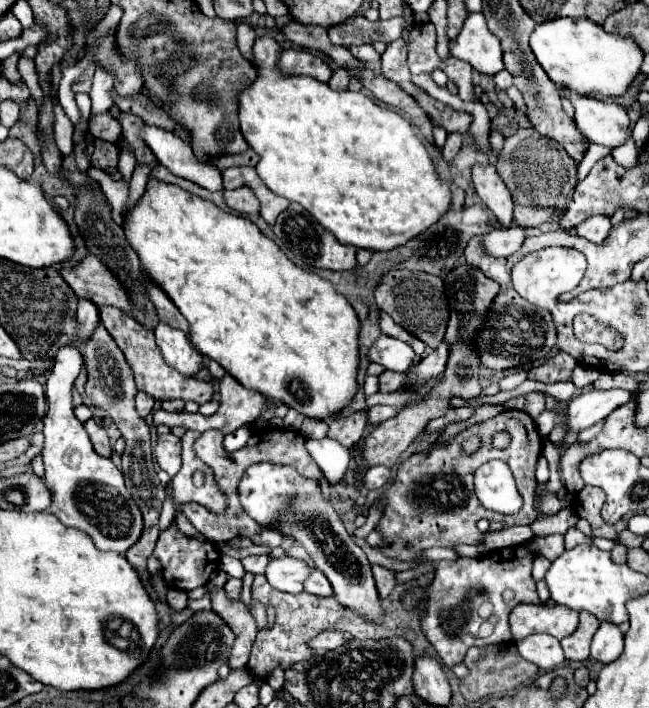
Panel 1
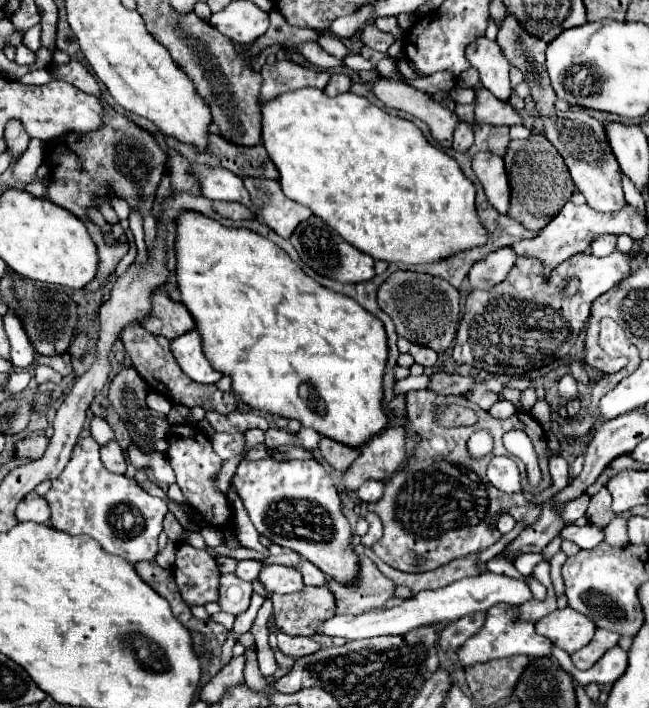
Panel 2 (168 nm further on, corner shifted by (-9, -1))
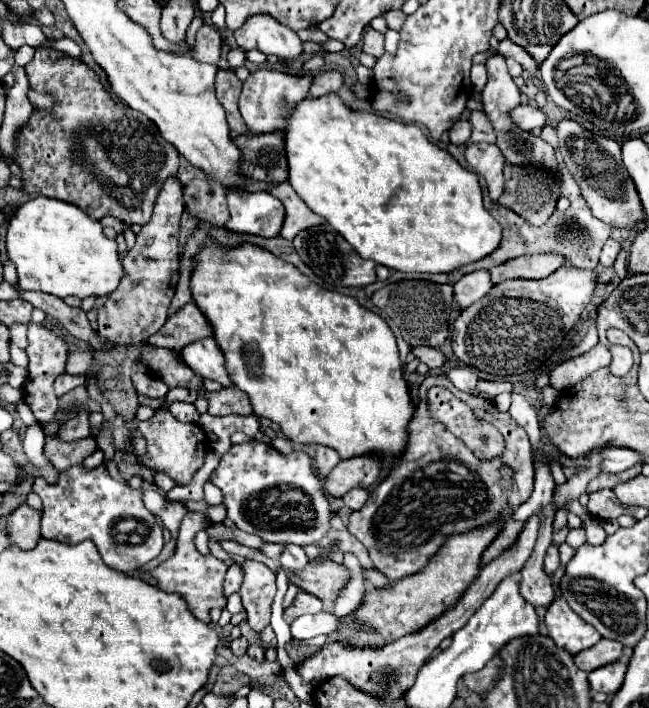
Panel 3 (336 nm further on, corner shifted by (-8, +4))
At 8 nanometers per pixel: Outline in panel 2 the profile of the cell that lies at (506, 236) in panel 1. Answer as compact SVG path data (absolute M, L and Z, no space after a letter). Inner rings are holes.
M510 247L498 249L498 253L492 253L484 261L476 263L468 273L472 291L490 289L490 287L502 283L514 263L516 263L516 257L514 257L514 251Z

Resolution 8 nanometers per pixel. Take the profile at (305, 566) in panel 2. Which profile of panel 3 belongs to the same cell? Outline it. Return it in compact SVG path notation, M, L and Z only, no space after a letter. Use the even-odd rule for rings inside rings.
M285 544L285 550L279 558L279 562L283 564L285 570L291 570L291 572L297 572L301 568L305 568L305 564L309 562L307 554L303 552L301 546L293 546L293 544Z

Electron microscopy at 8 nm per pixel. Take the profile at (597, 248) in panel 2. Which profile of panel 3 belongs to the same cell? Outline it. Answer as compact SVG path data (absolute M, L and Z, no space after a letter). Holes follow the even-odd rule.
M609 238L609 240L603 244L603 248L601 248L601 260L599 260L599 262L601 262L603 266L611 266L611 264L615 262L615 258L617 258L619 248L621 248L621 244L619 244L617 240Z

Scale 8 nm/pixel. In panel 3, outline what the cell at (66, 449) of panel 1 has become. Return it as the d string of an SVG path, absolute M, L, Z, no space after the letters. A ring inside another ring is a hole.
M83 464L71 466L65 472L59 472L55 484L47 484L41 476L37 476L33 492L37 492L43 500L43 538L65 544L79 544L89 538L95 542L103 562L119 572L131 572L145 566L163 548L163 532L155 522L155 514L145 508L141 490L133 490L127 484L113 480L105 464L91 470ZM125 520L135 520L135 530L121 530Z

